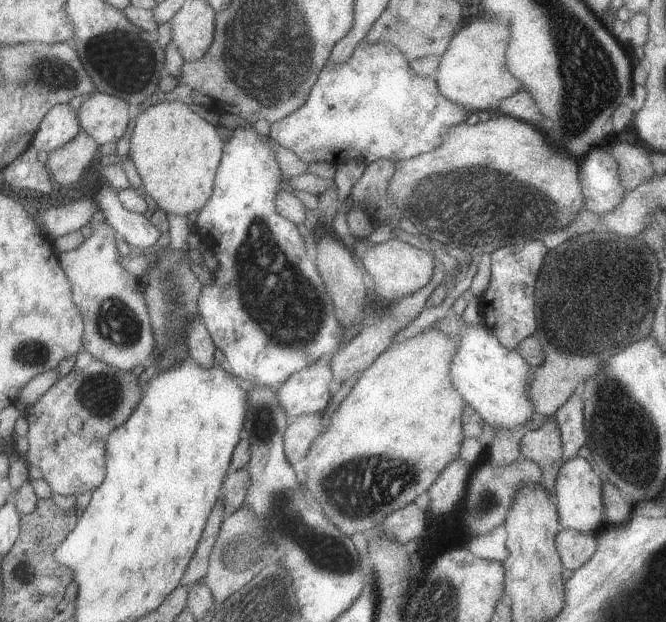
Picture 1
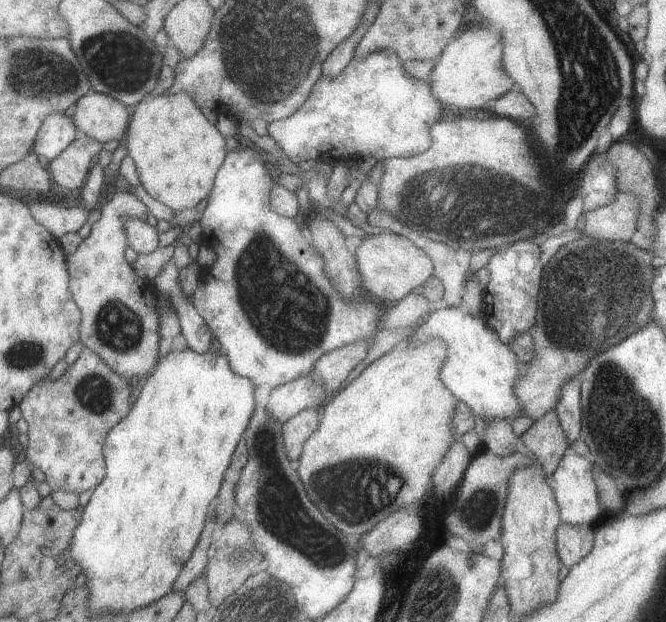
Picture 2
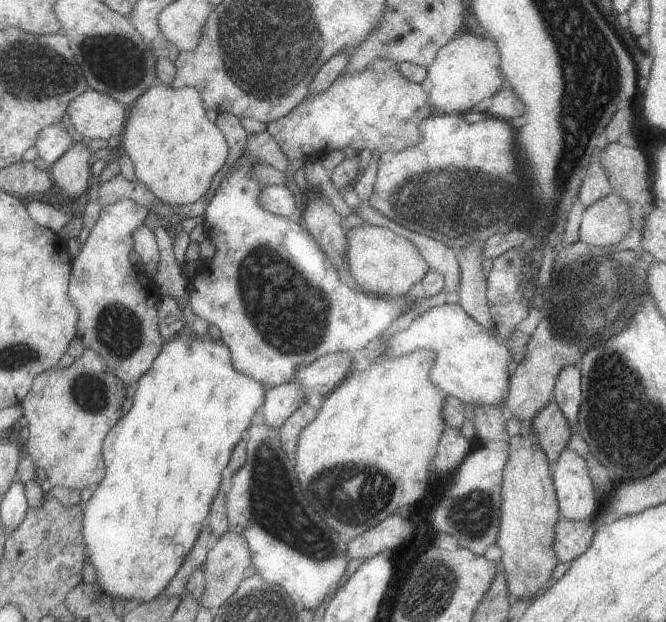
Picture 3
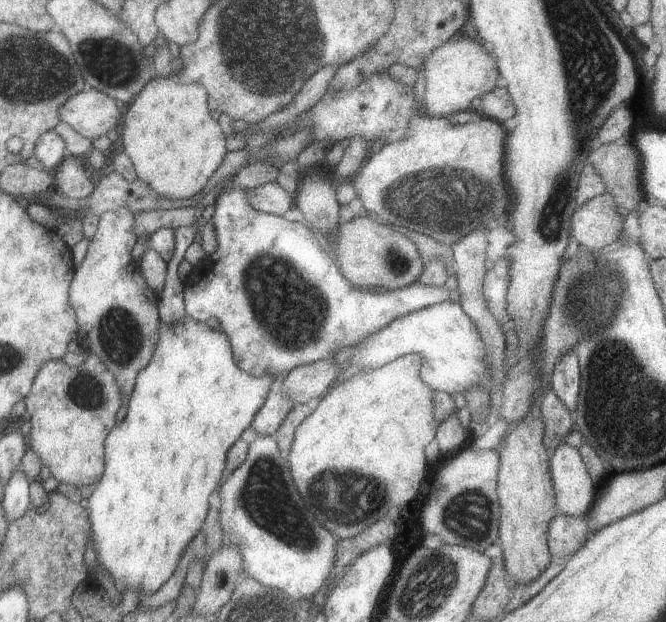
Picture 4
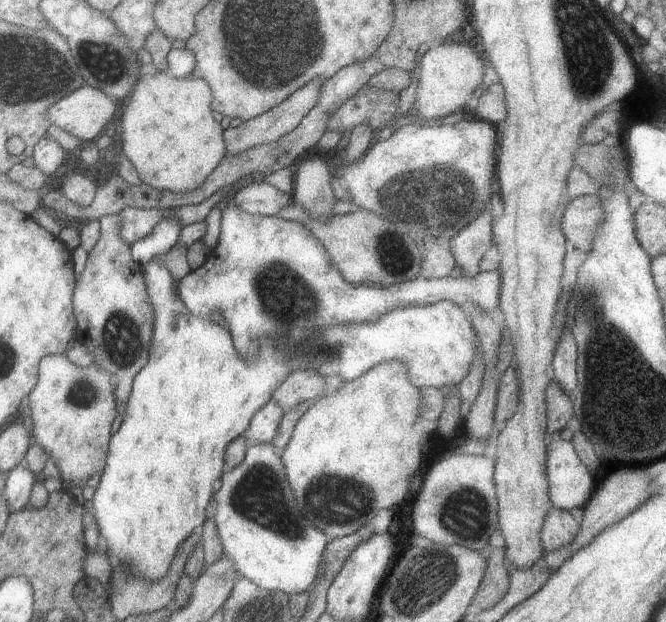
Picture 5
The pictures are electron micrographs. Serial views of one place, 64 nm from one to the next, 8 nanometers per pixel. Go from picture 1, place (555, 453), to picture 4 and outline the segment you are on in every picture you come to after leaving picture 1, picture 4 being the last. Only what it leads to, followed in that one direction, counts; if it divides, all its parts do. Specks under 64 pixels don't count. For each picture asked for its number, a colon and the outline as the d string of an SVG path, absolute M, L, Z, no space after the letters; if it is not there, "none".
2: M551 408L543 416L539 416L535 422L531 422L527 432L523 432L523 436L519 438L519 444L523 452L537 456L545 476L549 478L553 470L557 468L559 458L569 452L567 434L561 428L557 410Z
3: M553 396L547 400L547 404L539 408L537 416L533 418L533 432L539 438L539 444L547 456L549 466L553 466L553 462L557 460L557 454L567 446L573 434L569 422L565 420Z
4: M547 386L545 392L541 394L541 416L543 416L543 424L545 424L543 442L551 452L559 444L563 444L563 438L567 436L567 432L575 428L571 410L559 400L557 392L551 386Z

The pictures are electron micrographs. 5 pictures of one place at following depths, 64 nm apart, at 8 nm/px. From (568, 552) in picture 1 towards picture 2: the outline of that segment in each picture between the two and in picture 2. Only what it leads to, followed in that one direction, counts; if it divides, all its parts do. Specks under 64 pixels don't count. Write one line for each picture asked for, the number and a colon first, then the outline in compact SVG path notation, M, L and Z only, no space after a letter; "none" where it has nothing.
2: M565 524L557 526L557 556L561 566L571 566L593 548L593 524Z

